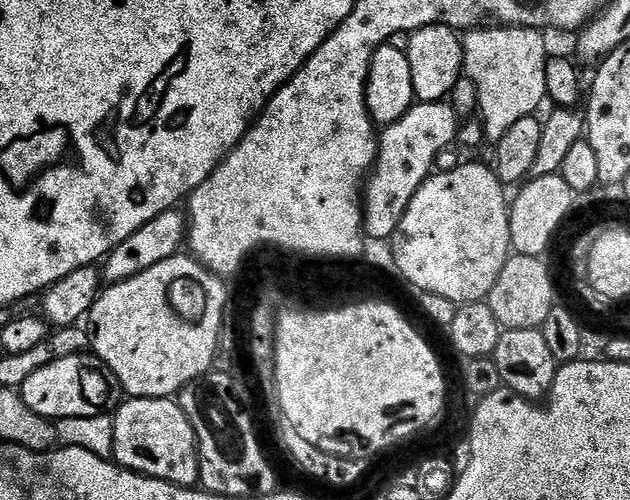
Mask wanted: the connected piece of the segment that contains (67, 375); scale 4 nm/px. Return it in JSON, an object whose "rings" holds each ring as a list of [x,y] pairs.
{"rings":[[[79,353],[66,359],[58,359],[42,367],[42,371],[34,371],[34,375],[26,379],[26,383],[20,386],[18,392],[24,398],[26,407],[30,407],[30,411],[57,422],[62,419],[97,417],[99,413],[108,413],[113,404],[112,396],[118,393],[118,386],[111,371],[95,355]]]}

